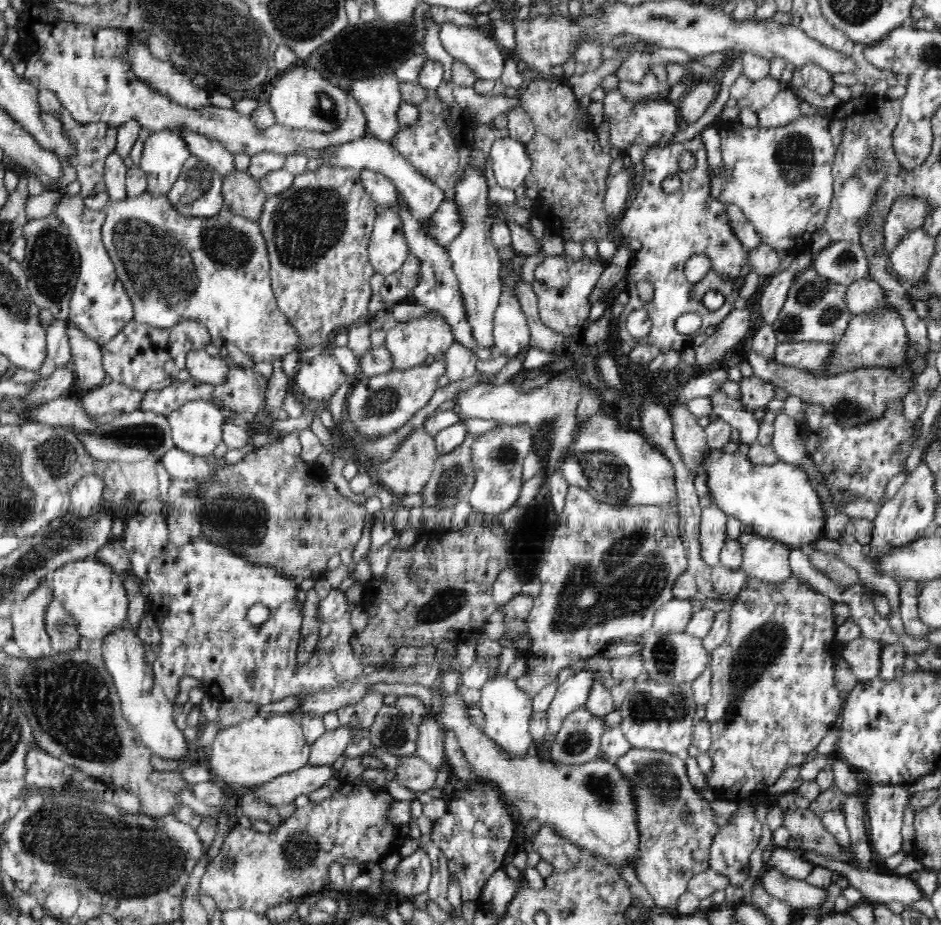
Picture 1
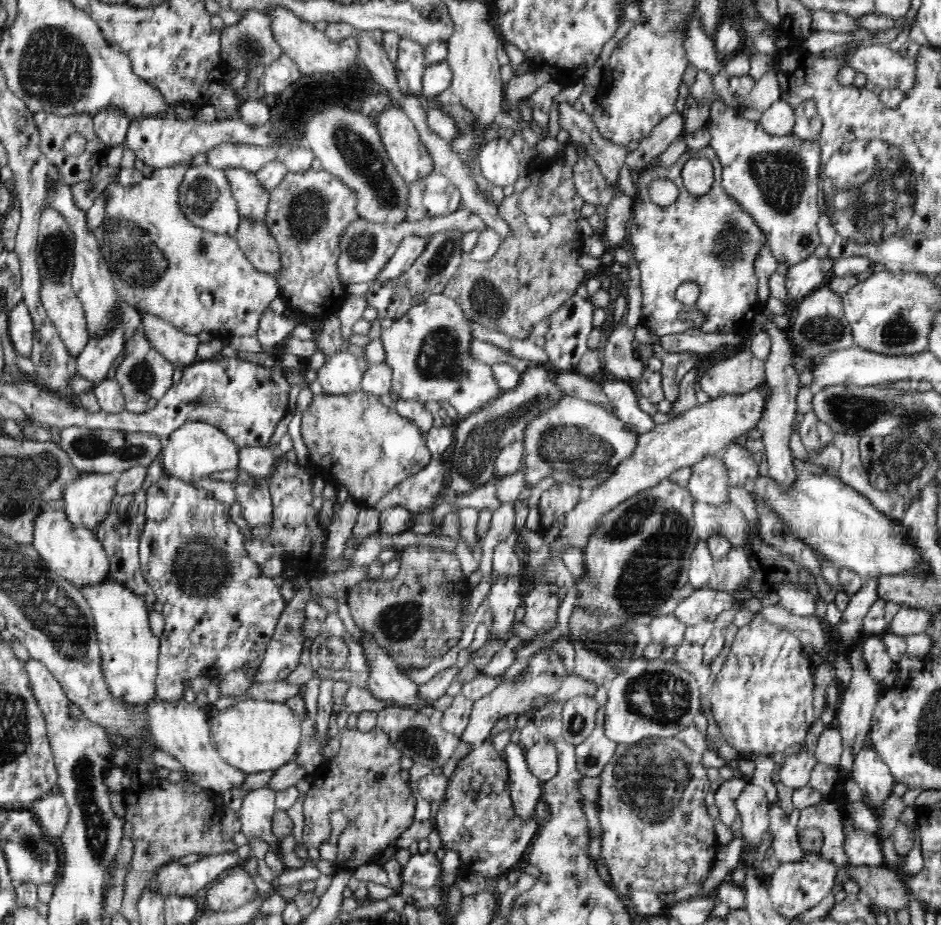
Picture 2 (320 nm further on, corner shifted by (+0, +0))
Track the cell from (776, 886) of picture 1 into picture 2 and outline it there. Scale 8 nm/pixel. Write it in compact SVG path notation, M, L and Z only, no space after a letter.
M752 782L746 784L736 799L735 805L742 821L743 839L750 848L758 849L762 837L768 836L768 828L770 828L769 804L764 788Z

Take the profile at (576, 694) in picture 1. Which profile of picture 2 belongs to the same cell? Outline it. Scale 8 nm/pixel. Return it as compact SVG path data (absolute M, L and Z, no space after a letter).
M542 739L534 747L527 749L526 761L530 773L541 782L551 780L557 774L557 754L556 745L548 739Z

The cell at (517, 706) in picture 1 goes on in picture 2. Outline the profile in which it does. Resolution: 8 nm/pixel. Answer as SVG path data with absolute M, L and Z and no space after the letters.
M509 742L506 747L507 770L509 771L508 788L513 801L514 810L522 819L536 819L534 808L541 800L542 785L536 776L530 773L527 750L518 742Z

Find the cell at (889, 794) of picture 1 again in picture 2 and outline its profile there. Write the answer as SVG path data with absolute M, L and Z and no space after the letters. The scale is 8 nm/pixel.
M869 746L862 748L862 752L854 757L851 778L863 790L863 800L868 807L876 814L881 813L882 805L896 782L876 750L871 750Z

